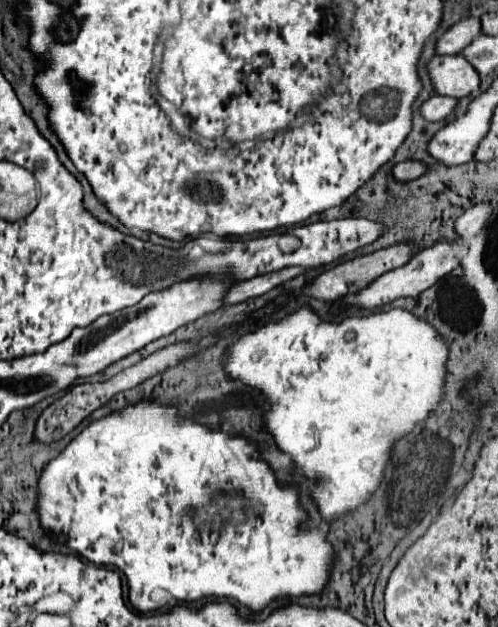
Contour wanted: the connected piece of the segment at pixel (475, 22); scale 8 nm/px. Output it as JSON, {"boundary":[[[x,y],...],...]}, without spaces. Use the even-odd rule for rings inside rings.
{"boundary":[[[468,17],[464,21],[460,21],[458,25],[454,25],[450,31],[446,31],[436,45],[436,53],[438,55],[456,55],[460,51],[464,51],[478,35],[482,33],[480,29],[480,19],[476,17]]]}

